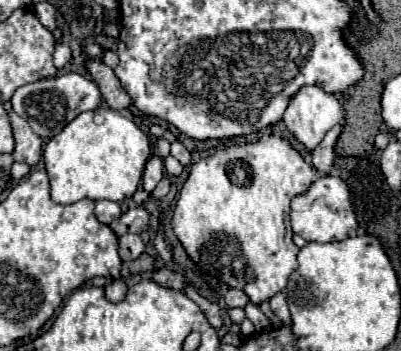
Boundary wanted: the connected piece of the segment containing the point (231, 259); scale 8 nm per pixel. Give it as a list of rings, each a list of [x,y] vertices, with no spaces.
[[[276,135],[264,137],[258,143],[216,151],[212,157],[192,165],[192,171],[176,201],[172,229],[194,263],[210,273],[216,273],[228,287],[240,289],[240,285],[244,285],[250,301],[260,305],[286,289],[288,277],[298,265],[296,257],[300,247],[292,241],[294,233],[290,225],[290,203],[294,197],[306,193],[314,179],[314,167],[308,165],[288,141]]]

